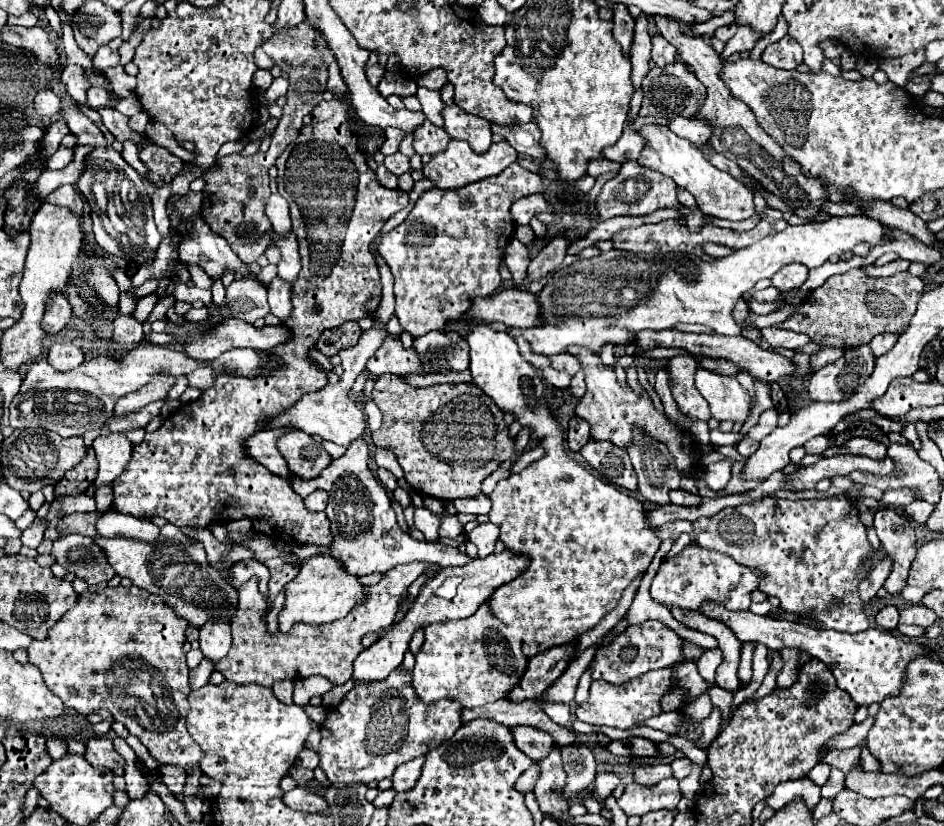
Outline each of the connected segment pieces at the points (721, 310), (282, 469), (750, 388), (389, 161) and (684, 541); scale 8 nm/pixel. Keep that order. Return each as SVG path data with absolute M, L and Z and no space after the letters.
M833 216L817 224L787 226L783 232L771 234L757 244L711 262L695 256L633 256L631 252L609 250L595 260L577 260L549 278L539 294L541 318L545 324L527 330L511 328L509 334L523 336L533 352L545 356L561 354L569 346L583 346L599 352L605 342L615 346L627 344L633 340L633 332L645 328L665 330L675 324L703 324L717 334L737 336L741 334L741 326L733 320L731 310L761 278L771 278L777 270L793 262L817 268L827 262L829 256L853 250L859 242L867 242L873 248L885 244L885 240L881 222L873 218Z
M279 428L279 430L263 430L263 432L255 432L253 436L249 436L245 440L245 454L249 458L253 458L255 462L259 462L261 466L265 466L269 472L289 480L289 468L285 464L285 460L281 460L281 454L277 452L277 438L283 436L285 432L289 432L291 428Z
M743 370L743 372L739 372L735 378L737 378L737 382L749 392L749 396L751 396L751 408L753 408L755 402L757 402L757 400L755 400L755 384L753 384L753 376L751 376L749 372Z
M395 152L395 154L387 156L383 164L385 164L385 168L387 168L389 172L393 172L395 176L401 176L401 174L405 174L405 172L409 170L409 158L403 156L401 152Z
M683 533L676 540L671 550L666 554L665 559L672 558L673 556L679 554L686 546L691 543L691 537L689 534Z

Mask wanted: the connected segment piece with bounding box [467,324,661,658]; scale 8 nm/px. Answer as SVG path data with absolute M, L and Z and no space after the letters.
M477 324L469 330L467 344L471 350L469 370L475 384L483 392L487 392L487 396L491 396L503 412L513 412L515 420L519 420L523 426L531 426L531 438L539 438L539 446L545 448L545 458L533 462L523 472L511 474L507 480L501 480L489 496L493 500L489 518L501 528L501 542L511 552L525 552L531 558L529 568L517 580L511 580L509 584L505 584L505 588L499 588L493 598L489 598L489 602L493 604L491 612L501 622L509 624L515 634L521 636L523 652L531 658L537 652L579 638L583 632L593 628L607 612L611 612L617 606L617 600L621 598L625 586L639 572L647 570L661 540L657 540L655 532L647 526L647 512L641 502L621 492L619 488L613 488L611 484L603 484L597 476L593 476L569 456L559 422L551 416L549 402L545 400L545 384L537 372L531 372L533 366L519 354L515 340L507 332L497 332L487 324Z

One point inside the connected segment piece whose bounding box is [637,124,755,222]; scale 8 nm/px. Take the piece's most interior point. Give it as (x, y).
(718, 194)

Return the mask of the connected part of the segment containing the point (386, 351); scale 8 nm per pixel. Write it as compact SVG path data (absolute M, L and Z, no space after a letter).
M385 336L381 348L369 358L367 370L373 376L381 374L419 374L423 364L419 364L417 354L411 348L403 348L397 336Z

